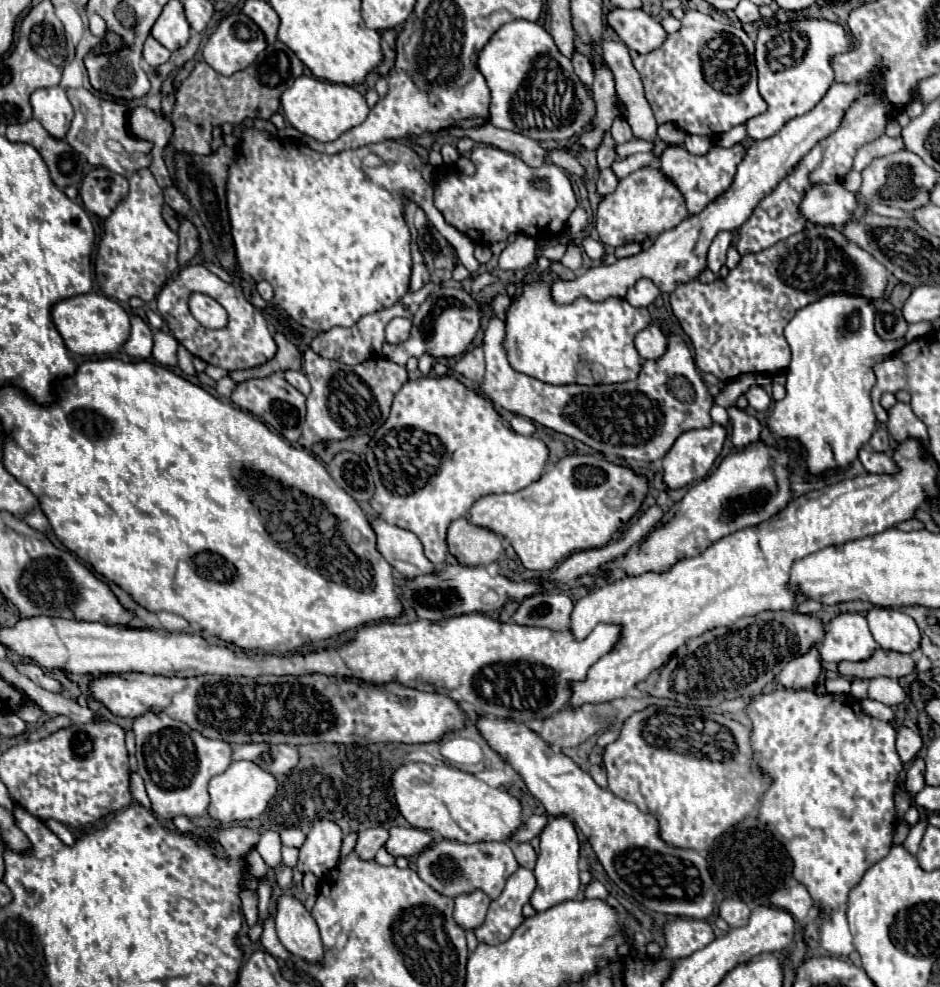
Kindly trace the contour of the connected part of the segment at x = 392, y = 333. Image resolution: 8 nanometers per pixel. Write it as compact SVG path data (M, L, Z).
M393 318L385 328L385 342L389 342L389 344L405 342L409 332L411 332L411 320L409 318Z

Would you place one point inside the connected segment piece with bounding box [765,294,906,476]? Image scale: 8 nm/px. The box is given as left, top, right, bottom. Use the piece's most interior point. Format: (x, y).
(827, 409)

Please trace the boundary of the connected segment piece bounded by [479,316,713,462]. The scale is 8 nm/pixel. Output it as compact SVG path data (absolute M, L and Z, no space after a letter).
M493 316L483 338L487 372L479 384L493 404L567 434L605 456L637 462L661 460L683 432L713 426L709 416L713 406L709 386L699 374L687 342L673 332L667 336L667 352L659 360L645 360L635 380L597 386L553 386L515 372L501 346L503 338L505 324Z

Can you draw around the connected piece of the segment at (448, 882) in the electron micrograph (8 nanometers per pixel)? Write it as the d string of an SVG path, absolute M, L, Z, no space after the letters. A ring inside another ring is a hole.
M437 840L417 858L417 872L423 882L427 882L433 890L457 898L459 894L467 894L475 888L485 890L493 900L499 898L507 878L519 868L513 850L507 842L477 842L477 844L461 844L453 840Z

